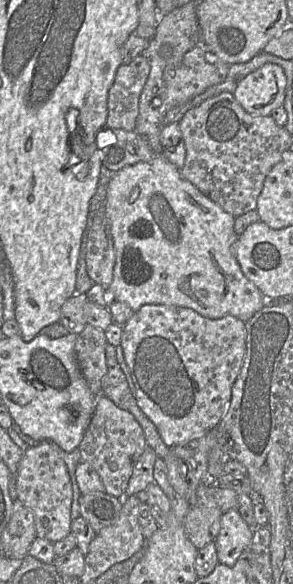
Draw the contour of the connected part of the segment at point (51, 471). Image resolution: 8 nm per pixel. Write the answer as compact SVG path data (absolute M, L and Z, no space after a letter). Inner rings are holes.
M41 441L23 452L18 464L17 499L29 508L35 520L37 536L52 543L71 533L71 505L73 489L64 460L55 449L56 444Z

